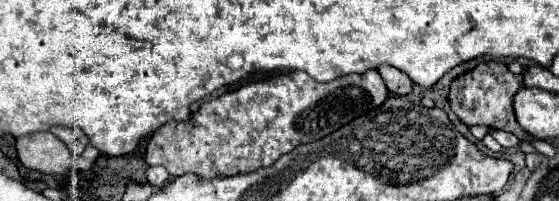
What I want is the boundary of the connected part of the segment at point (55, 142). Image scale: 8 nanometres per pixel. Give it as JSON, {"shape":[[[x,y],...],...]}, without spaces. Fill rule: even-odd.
{"shape":[[[37,132],[17,138],[17,154],[23,166],[43,174],[65,174],[74,156],[51,132]]]}

